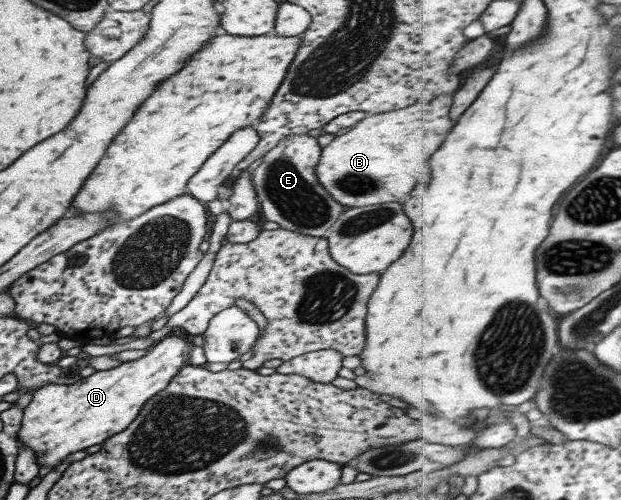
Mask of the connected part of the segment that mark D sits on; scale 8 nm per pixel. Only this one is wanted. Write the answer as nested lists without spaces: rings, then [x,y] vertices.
[[[170,333],[156,341],[147,349],[147,353],[144,356],[136,360],[122,362],[110,369],[95,371],[87,377],[74,381],[74,383],[48,383],[44,387],[31,391],[32,398],[22,410],[22,419],[16,432],[17,447],[26,445],[34,453],[38,468],[53,468],[66,455],[86,449],[90,445],[98,445],[111,435],[120,433],[134,420],[146,401],[164,389],[166,384],[172,380],[178,370],[184,365],[187,356],[182,354],[190,347],[189,338],[189,336],[180,337]]]

